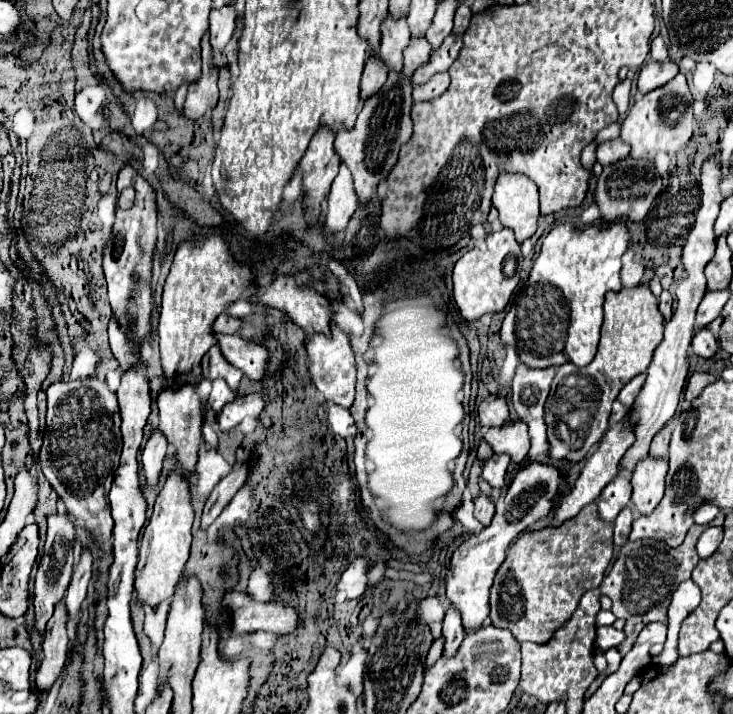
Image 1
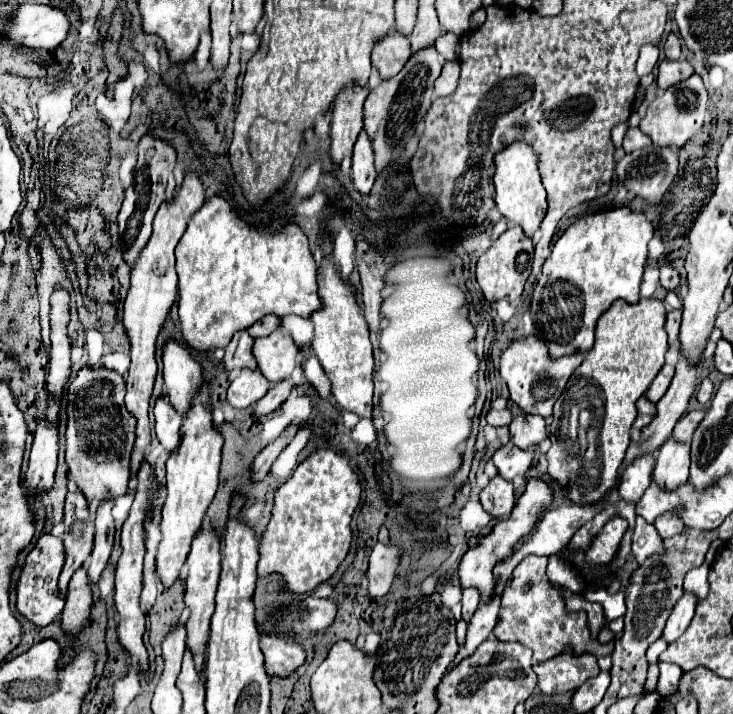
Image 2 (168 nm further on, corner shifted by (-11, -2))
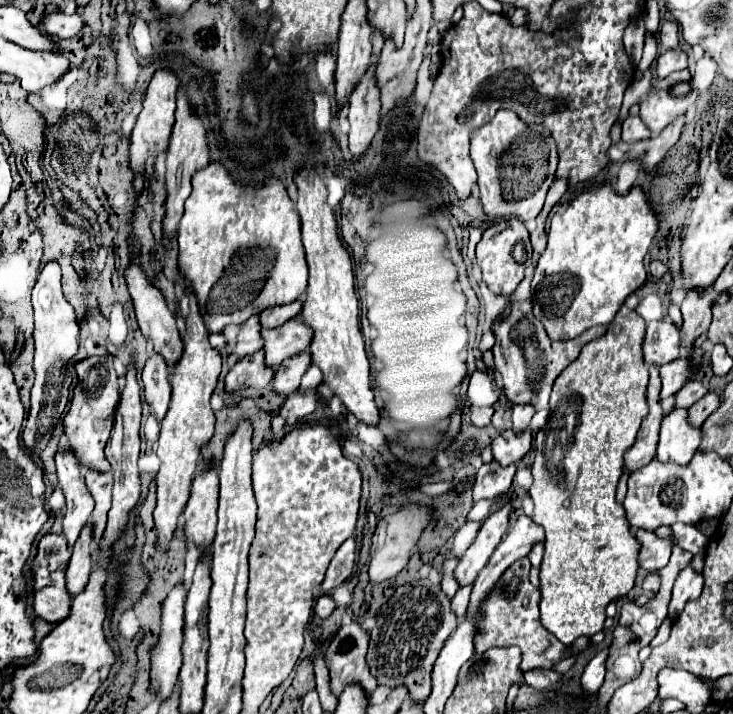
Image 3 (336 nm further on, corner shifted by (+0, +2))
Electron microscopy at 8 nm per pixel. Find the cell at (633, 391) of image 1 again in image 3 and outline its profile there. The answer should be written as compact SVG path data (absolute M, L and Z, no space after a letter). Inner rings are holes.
M684 354L678 360L660 366L660 376L662 376L660 396L662 398L674 396L696 374L698 368L700 368L700 364L694 360L688 360L688 356L684 356Z

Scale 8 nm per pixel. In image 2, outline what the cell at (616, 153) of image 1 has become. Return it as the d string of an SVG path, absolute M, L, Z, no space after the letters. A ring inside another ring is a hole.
M629 128L625 138L623 138L623 150L627 154L633 150L639 150L639 148L645 148L647 144L651 144L651 140L639 128Z

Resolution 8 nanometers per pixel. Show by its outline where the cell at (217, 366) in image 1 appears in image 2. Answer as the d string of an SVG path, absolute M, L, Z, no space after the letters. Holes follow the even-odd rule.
M241 330L233 336L233 340L227 344L225 356L223 356L223 366L227 372L241 370L241 368L249 368L249 370L257 368L257 362L251 356L251 344L253 344L253 338L245 330Z

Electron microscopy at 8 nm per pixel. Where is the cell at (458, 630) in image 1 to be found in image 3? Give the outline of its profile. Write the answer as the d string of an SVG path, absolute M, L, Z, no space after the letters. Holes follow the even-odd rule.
M506 504L500 510L496 510L494 514L490 514L484 520L474 544L464 552L464 556L458 558L458 566L454 570L454 576L460 582L460 586L472 584L476 580L478 572L484 568L488 558L492 556L492 552L500 544L502 536L506 534L508 524L510 524L510 512L512 512L512 506Z

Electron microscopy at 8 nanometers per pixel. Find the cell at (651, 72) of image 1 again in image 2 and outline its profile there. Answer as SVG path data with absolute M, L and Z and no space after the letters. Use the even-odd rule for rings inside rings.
M663 60L657 70L659 70L657 72L657 86L661 90L667 90L669 86L687 80L693 74L693 68L687 60L675 60L675 62Z

